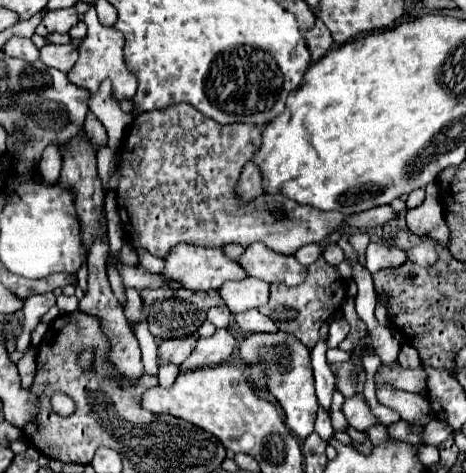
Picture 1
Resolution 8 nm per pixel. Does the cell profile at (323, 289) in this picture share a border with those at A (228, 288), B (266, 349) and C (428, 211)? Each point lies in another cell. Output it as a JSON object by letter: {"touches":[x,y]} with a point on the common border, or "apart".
{"A":{"touches":[268,299]},"B":{"touches":[297,338]},"C":"apart"}

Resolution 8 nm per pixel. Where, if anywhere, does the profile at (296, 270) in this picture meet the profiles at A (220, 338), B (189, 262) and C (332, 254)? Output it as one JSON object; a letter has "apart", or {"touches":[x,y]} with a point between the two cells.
{"A":"apart","B":{"touches":[241,267]},"C":"apart"}

